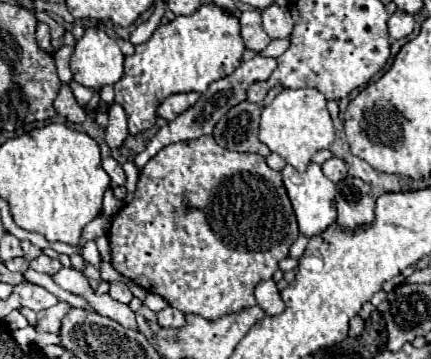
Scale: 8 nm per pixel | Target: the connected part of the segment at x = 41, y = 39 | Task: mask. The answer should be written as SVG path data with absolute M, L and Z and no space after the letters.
M38 21L38 27L36 27L36 41L38 41L40 49L54 53L52 45L50 45L50 27L48 27L46 23L40 23L40 21Z

